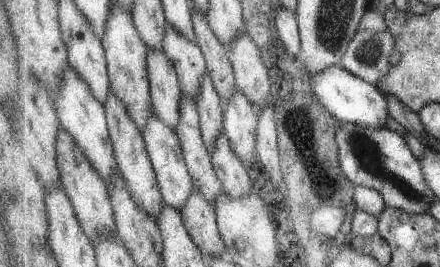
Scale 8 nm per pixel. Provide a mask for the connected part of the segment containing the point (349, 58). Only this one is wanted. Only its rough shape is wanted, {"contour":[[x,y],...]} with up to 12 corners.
{"contour":[[360,30],[339,64],[377,85],[392,68],[395,35]]}

